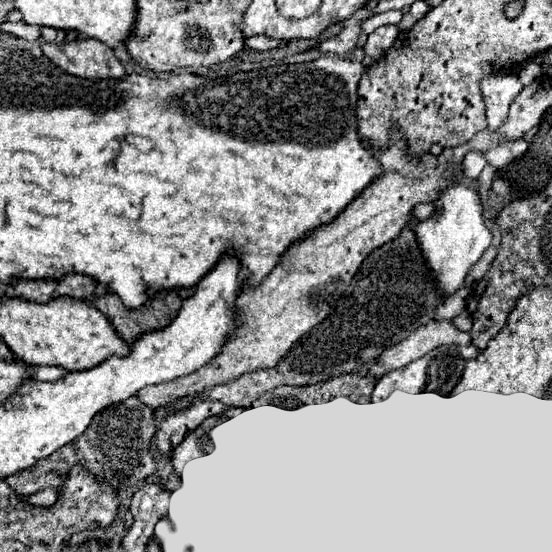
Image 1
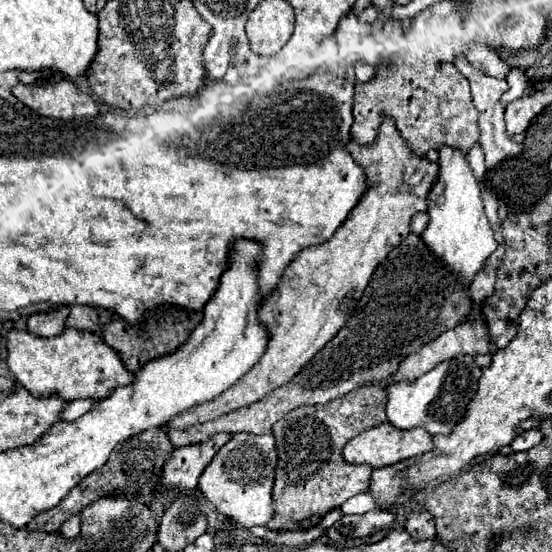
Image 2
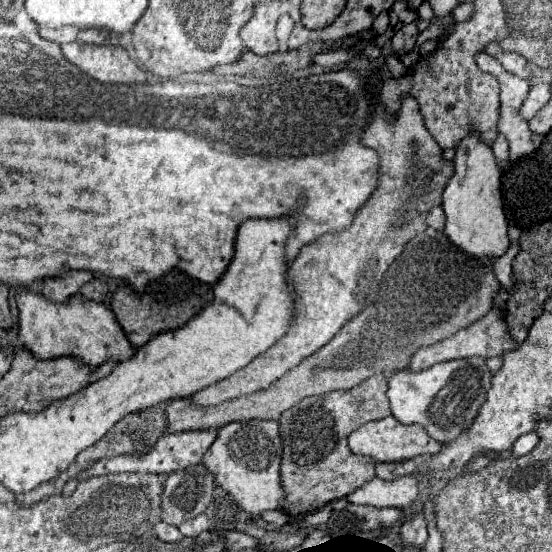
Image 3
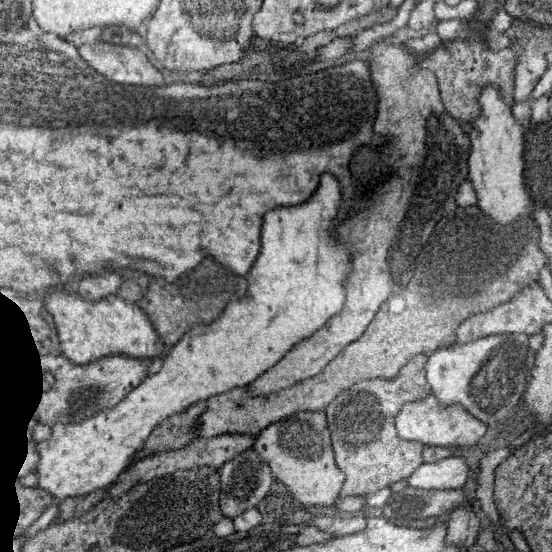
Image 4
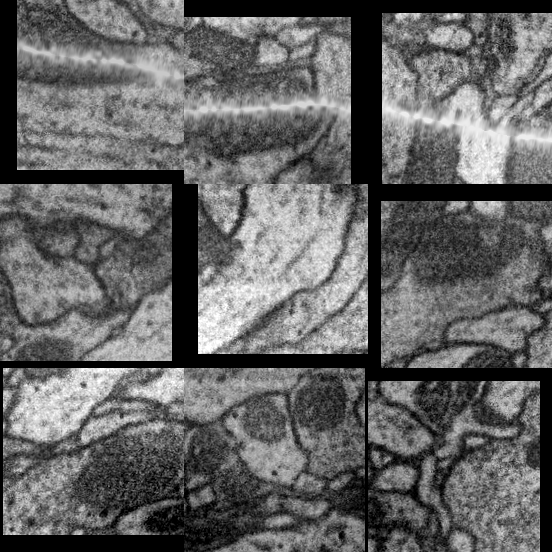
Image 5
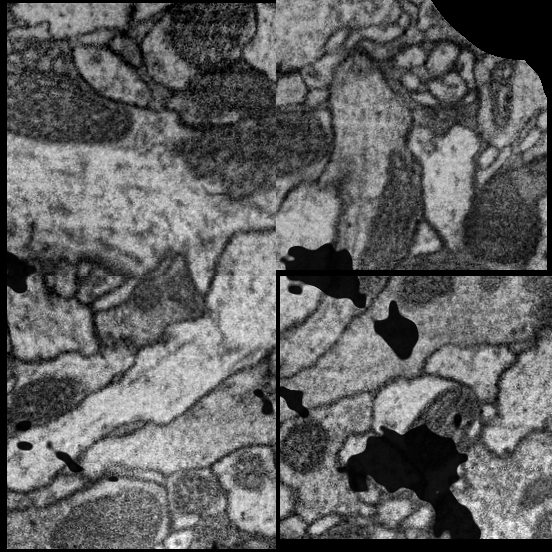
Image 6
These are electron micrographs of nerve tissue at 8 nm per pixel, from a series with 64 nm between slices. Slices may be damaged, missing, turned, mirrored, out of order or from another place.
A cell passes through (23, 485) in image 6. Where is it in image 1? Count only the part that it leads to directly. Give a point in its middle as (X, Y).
(41, 418)

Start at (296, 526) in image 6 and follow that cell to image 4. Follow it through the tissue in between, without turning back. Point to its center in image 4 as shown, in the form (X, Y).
(350, 505)

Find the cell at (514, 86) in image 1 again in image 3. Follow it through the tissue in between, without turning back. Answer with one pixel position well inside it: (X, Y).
(513, 91)

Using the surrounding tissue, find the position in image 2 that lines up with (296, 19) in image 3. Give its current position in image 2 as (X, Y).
(243, 40)

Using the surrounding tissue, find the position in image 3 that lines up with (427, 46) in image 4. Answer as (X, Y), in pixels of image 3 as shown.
(409, 64)

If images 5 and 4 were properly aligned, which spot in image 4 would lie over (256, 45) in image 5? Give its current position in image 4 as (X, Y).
(304, 47)

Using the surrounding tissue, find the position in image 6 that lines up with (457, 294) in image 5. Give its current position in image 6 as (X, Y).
(429, 330)

